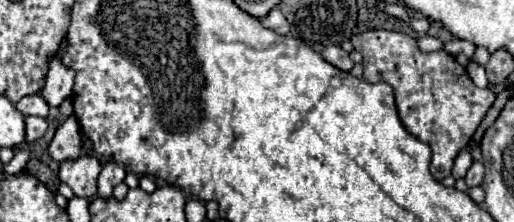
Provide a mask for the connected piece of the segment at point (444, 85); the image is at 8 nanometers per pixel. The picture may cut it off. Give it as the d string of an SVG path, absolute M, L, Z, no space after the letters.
M368 30L352 36L354 50L364 56L364 80L388 82L396 94L396 106L402 124L410 134L432 148L430 172L440 182L452 174L454 160L464 150L480 126L486 112L492 108L496 96L490 88L472 84L466 68L444 50L422 52L416 38L402 32Z

